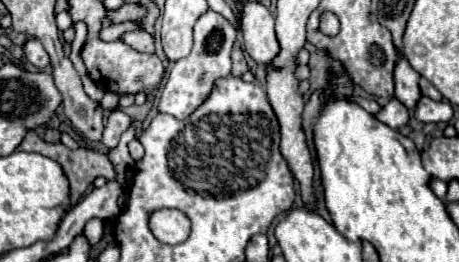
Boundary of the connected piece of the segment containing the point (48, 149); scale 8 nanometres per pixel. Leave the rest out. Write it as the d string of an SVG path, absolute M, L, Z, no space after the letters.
M34 130L26 132L24 140L20 142L20 146L16 150L38 152L46 158L56 160L62 166L62 170L70 182L70 208L74 208L78 204L78 200L86 194L86 190L92 186L92 182L98 176L104 176L106 180L116 178L114 164L110 162L108 156L88 150L88 148L70 150L62 142L48 144Z

